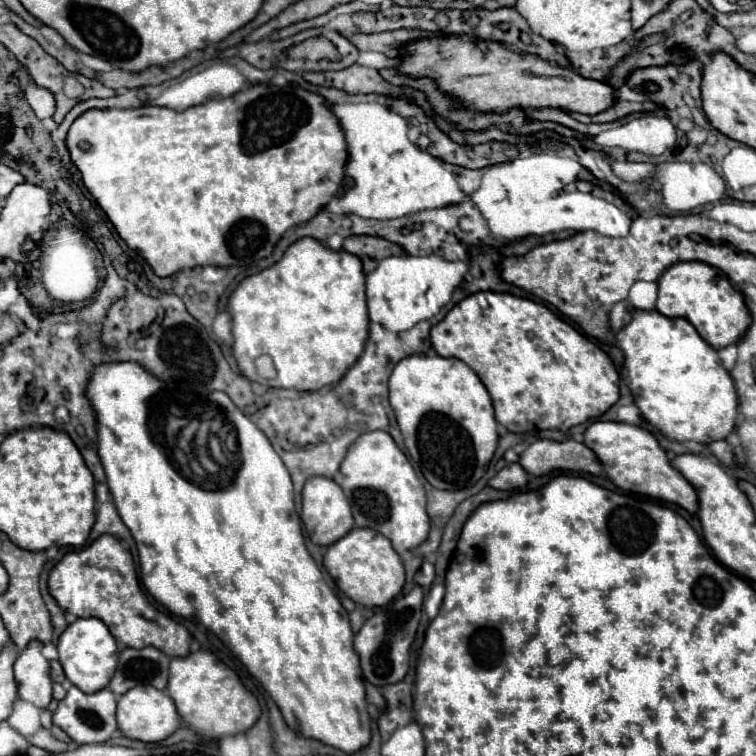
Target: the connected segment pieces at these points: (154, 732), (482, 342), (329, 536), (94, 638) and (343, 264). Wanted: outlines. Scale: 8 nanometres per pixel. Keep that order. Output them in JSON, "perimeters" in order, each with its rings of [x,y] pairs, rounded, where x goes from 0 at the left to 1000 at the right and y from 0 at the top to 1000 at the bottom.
{"perimeters":[[[[180,907],[180,910],[169,913],[169,918],[161,918],[156,923],[153,950],[156,950],[156,963],[161,966],[161,971],[167,976],[185,979],[193,984],[220,979],[238,960],[238,950],[233,944],[233,934],[230,934],[228,923],[220,915],[206,913],[201,907]]],[[[630,386],[616,392],[569,437],[569,452],[579,471],[606,474],[632,495],[651,524],[659,561],[680,574],[714,569],[751,571],[757,563],[772,561],[780,553],[794,553],[820,526],[820,500],[799,463],[738,421],[720,402],[669,386]]],[[[413,630],[405,635],[399,648],[399,690],[410,714],[421,722],[437,722],[447,717],[450,712],[455,712],[455,706],[460,706],[460,701],[468,698],[463,664],[442,635],[429,630]]],[[[103,817],[82,836],[77,847],[77,865],[79,865],[77,873],[85,884],[87,899],[101,910],[111,913],[114,918],[122,918],[127,913],[140,910],[148,892],[153,889],[156,852],[148,844],[146,833],[138,828],[138,823],[132,823],[130,817]]],[[[415,315],[392,317],[362,352],[323,368],[304,389],[299,410],[307,418],[307,468],[310,476],[328,476],[354,468],[362,476],[368,497],[352,511],[378,516],[418,519],[429,511],[444,508],[463,484],[476,474],[487,450],[487,413],[481,392],[481,360],[474,341],[455,336],[455,331],[437,331]]]]}

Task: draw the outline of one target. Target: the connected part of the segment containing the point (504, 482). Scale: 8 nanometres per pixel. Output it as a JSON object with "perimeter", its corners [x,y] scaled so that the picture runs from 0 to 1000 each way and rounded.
{"perimeter":[[[672,614],[646,640],[656,648],[672,648],[672,651],[690,648],[698,640],[698,627],[693,624],[693,619],[688,614]]]}

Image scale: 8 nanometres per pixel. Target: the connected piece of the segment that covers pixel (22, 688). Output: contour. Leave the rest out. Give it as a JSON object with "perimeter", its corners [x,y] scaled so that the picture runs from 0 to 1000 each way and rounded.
{"perimeter":[[[42,849],[19,878],[24,923],[48,934],[63,937],[69,926],[69,899],[63,873],[56,868],[56,854]]]}

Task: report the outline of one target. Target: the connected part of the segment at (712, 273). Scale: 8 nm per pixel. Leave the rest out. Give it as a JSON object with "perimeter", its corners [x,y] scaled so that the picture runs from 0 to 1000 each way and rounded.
{"perimeter":[[[897,347],[870,368],[868,410],[884,421],[907,421],[947,463],[974,455],[995,429],[995,415],[960,362],[931,347]]]}

